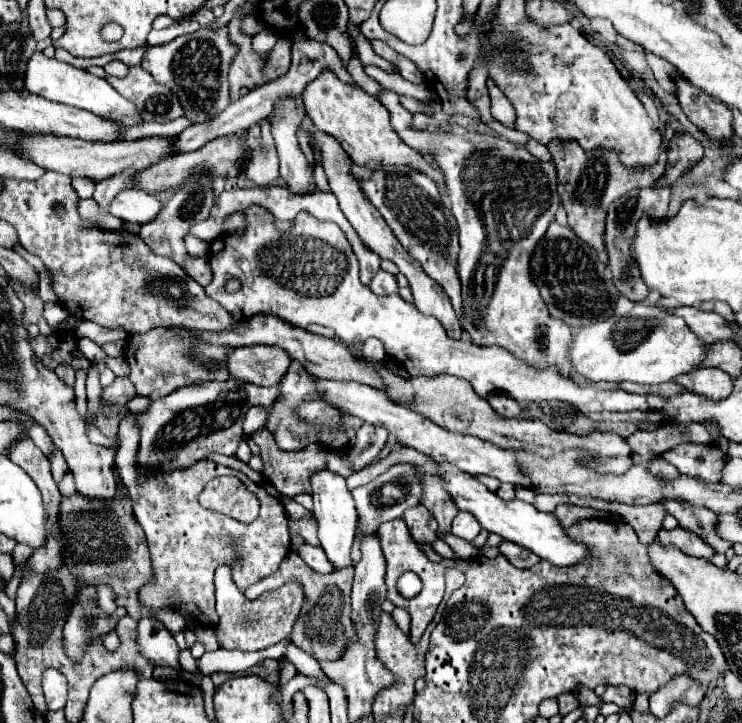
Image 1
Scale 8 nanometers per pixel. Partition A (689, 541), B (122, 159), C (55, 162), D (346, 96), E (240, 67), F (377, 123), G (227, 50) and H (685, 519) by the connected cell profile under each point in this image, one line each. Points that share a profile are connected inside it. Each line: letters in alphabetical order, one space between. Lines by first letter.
A
B C
D F
E
G
H

